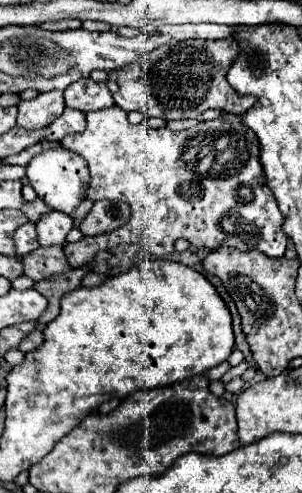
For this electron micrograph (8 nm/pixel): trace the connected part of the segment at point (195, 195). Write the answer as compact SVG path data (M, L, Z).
M111 106L89 112L87 128L67 136L61 146L87 160L91 170L87 198L123 200L131 206L131 220L123 228L63 246L71 268L89 264L97 250L133 242L147 246L155 256L167 256L177 238L187 238L199 248L217 248L227 238L227 246L239 250L255 248L269 258L285 254L285 216L265 182L257 136L243 124L241 116L225 114L195 128L173 132L169 128L153 130L145 124L133 126L125 110Z

